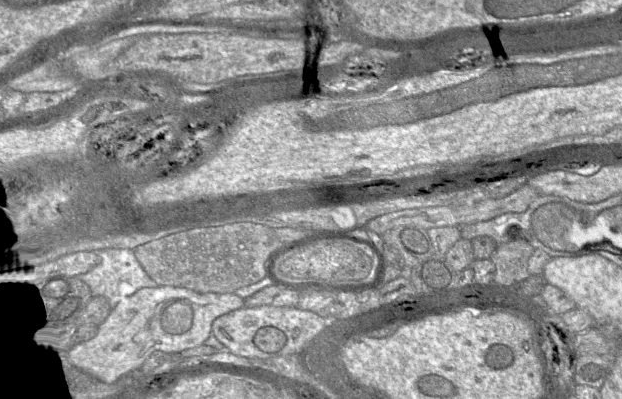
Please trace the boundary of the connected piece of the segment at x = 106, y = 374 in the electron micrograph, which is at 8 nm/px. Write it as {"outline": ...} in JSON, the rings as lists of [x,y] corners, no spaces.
{"outline":[[[159,279],[138,289],[134,295],[121,299],[101,324],[97,334],[79,346],[91,363],[91,370],[106,383],[115,382],[121,376],[140,368],[154,351],[180,353],[203,344],[211,335],[214,320],[233,310],[244,307],[244,299],[233,293],[199,292],[190,285]]]}

